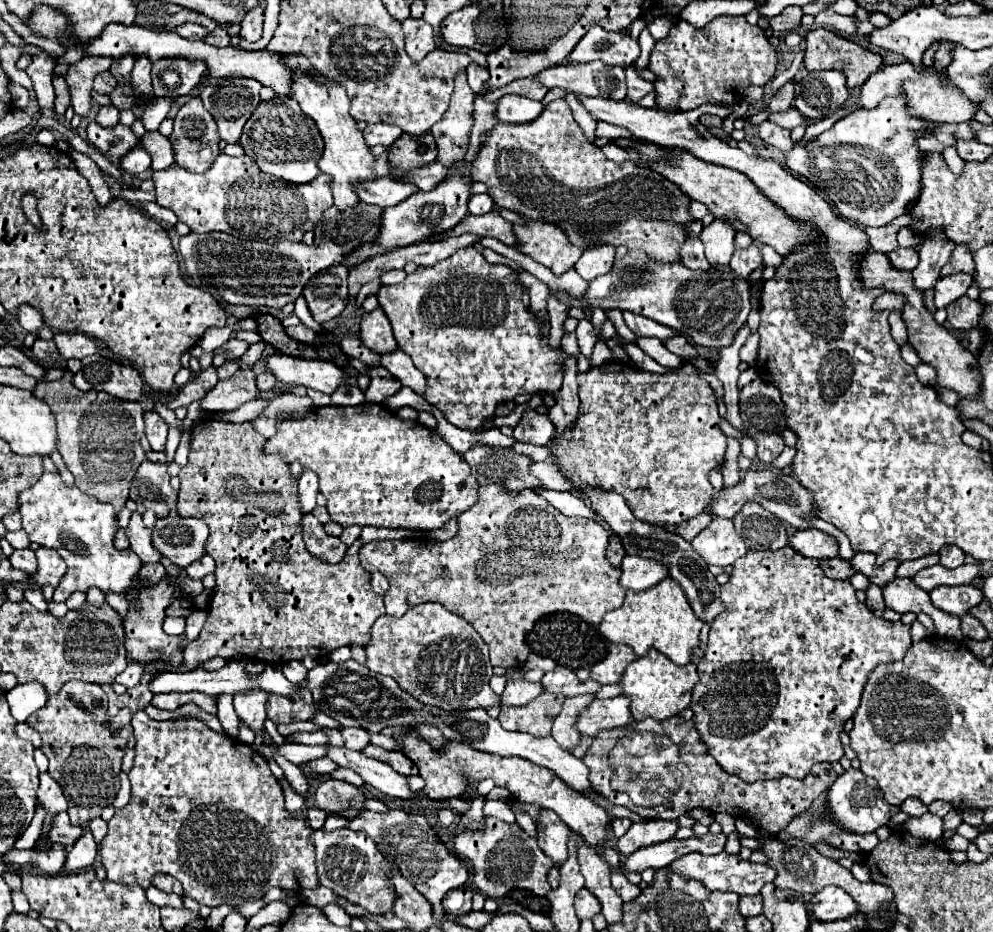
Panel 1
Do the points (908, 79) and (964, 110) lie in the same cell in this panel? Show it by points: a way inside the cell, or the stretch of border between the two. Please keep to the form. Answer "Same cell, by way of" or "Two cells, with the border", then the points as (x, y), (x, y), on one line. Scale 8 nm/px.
Same cell, by way of (936, 92)

